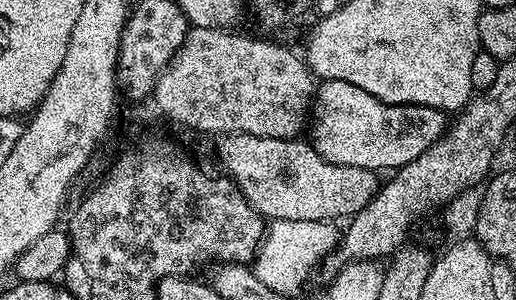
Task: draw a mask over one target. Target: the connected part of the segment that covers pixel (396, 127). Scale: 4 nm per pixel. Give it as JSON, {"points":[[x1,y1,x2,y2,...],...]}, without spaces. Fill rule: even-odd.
{"points":[[320,80,311,100,310,123,306,128,306,136,314,151,326,158,326,162,334,162,338,166,395,170,406,166,406,162,414,162,418,154,424,154,444,133,449,123,449,117,438,108,421,104,387,104,374,98,374,94,366,94,366,90,352,86,350,82]]}

